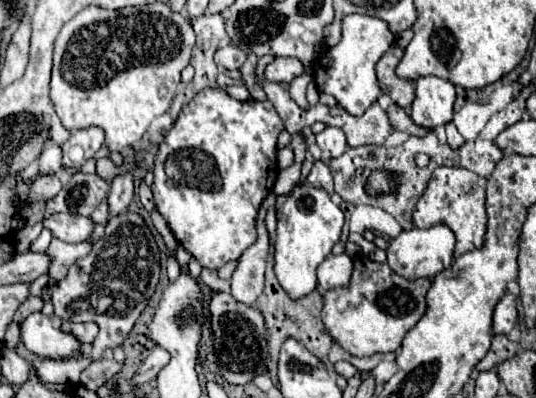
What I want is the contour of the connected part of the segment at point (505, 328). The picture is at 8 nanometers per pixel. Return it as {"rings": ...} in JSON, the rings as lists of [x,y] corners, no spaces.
{"rings":[[[504,294],[502,300],[496,304],[494,308],[494,316],[492,316],[492,330],[494,334],[510,334],[512,328],[518,322],[518,304],[516,304],[516,296],[512,294]]]}

